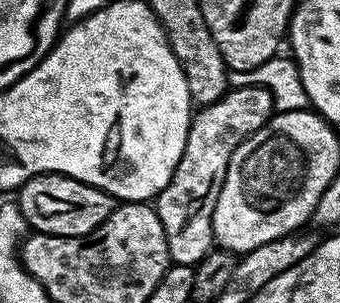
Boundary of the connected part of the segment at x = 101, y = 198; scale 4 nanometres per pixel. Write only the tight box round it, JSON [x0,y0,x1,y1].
[16,173,116,237]

